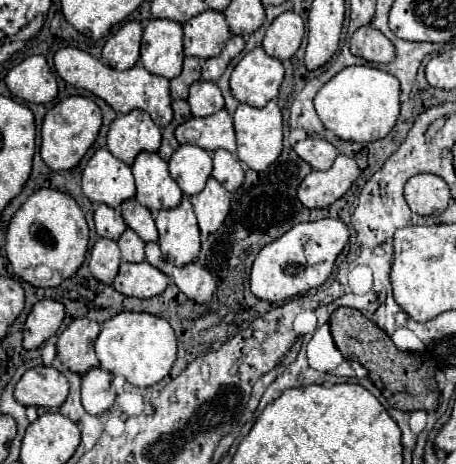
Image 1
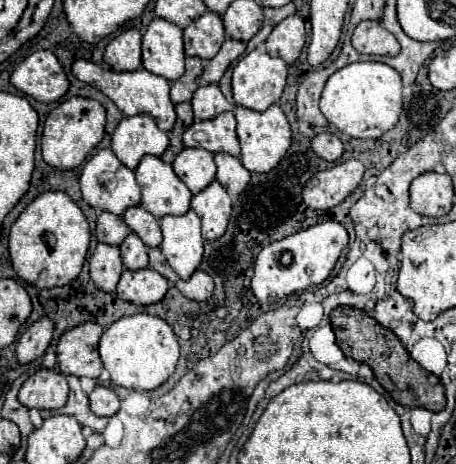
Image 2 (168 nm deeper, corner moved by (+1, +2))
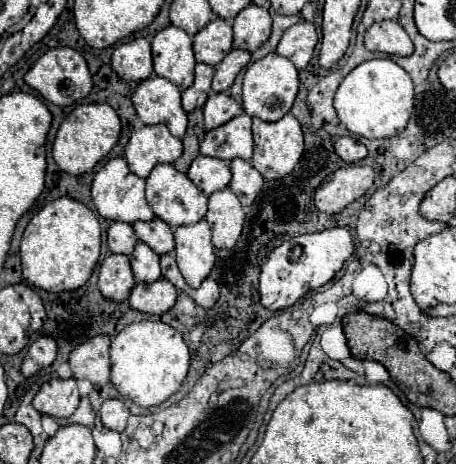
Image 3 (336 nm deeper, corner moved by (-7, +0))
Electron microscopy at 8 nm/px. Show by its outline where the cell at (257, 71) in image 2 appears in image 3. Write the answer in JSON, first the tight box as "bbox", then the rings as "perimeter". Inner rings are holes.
{"bbox":[242,52,298,122],"perimeter":[[[270,52],[268,56],[250,64],[244,74],[242,106],[248,116],[258,116],[266,122],[276,122],[292,108],[296,94],[298,94],[298,70],[288,58],[278,56],[276,52]]]}

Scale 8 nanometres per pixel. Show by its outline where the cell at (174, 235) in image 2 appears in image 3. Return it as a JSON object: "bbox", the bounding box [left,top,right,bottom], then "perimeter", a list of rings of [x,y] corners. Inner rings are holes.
{"bbox":[174,220,214,288],"perimeter":[[[200,220],[174,228],[174,256],[178,268],[190,288],[198,288],[214,266],[214,246],[210,242],[210,224]]]}

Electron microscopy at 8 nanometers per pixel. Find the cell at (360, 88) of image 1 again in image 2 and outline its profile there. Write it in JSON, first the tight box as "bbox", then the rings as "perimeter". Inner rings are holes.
{"bbox":[320,62,402,138],"perimeter":[[[354,62],[334,72],[322,92],[320,110],[326,120],[352,138],[380,138],[396,126],[402,110],[402,80],[382,62]]]}

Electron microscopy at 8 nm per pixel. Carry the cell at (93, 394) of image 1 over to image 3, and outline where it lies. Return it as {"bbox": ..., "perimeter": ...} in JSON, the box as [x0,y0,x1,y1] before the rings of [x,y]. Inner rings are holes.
{"bbox":[100,398,130,432],"perimeter":[[[118,398],[106,400],[106,402],[102,404],[102,408],[100,408],[100,420],[102,420],[102,424],[104,424],[106,428],[110,428],[110,430],[122,432],[122,430],[126,428],[128,416],[130,416],[130,412],[128,412],[126,404],[124,404],[122,400],[118,400]]]}

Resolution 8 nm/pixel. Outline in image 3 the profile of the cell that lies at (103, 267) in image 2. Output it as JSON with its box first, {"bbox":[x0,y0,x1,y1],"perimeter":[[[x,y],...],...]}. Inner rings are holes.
{"bbox":[100,254,134,302],"perimeter":[[[108,254],[100,266],[100,292],[114,302],[128,300],[128,292],[134,288],[134,276],[130,260],[124,254]]]}

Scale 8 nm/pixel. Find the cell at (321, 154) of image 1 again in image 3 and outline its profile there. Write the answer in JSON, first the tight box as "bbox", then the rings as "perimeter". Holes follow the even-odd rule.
{"bbox":[334,136,368,164],"perimeter":[[[340,136],[340,138],[336,138],[336,140],[334,140],[334,150],[336,150],[336,154],[338,154],[344,162],[348,162],[348,164],[360,162],[360,160],[366,158],[366,154],[368,154],[366,146],[360,144],[360,142],[356,142],[352,136]]]}

